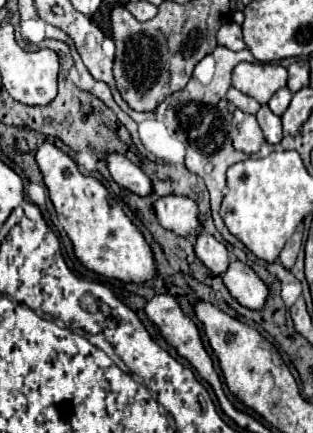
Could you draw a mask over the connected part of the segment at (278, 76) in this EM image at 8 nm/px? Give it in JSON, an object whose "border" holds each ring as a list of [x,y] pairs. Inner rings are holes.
{"border":[[[238,63],[232,73],[232,85],[266,105],[278,89],[286,87],[286,69],[278,63]]]}

